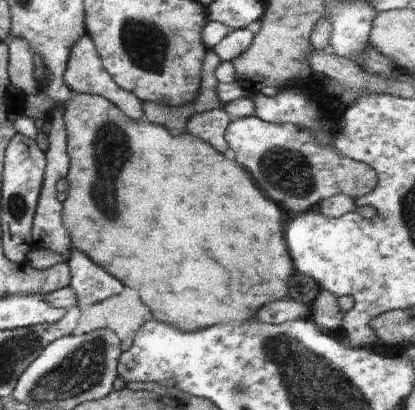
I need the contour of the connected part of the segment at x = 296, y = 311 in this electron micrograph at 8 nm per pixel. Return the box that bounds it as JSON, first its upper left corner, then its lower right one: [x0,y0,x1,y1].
[258,300,313,324]

